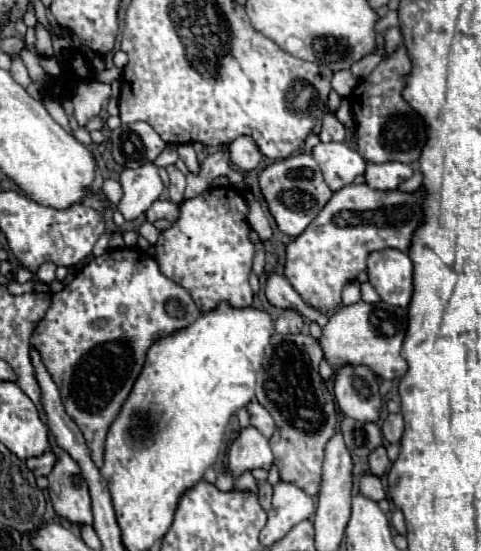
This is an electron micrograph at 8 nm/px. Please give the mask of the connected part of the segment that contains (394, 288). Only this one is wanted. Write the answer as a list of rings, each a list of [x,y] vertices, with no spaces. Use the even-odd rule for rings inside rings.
[[[386,248],[368,256],[370,284],[390,306],[406,308],[412,298],[412,260],[406,252]]]

